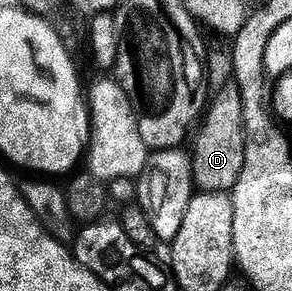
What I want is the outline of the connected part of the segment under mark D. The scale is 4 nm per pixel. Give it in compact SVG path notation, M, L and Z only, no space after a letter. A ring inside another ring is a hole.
M228 83L212 96L198 131L191 150L194 186L203 193L228 194L234 190L245 163L244 109L240 91L234 83Z

